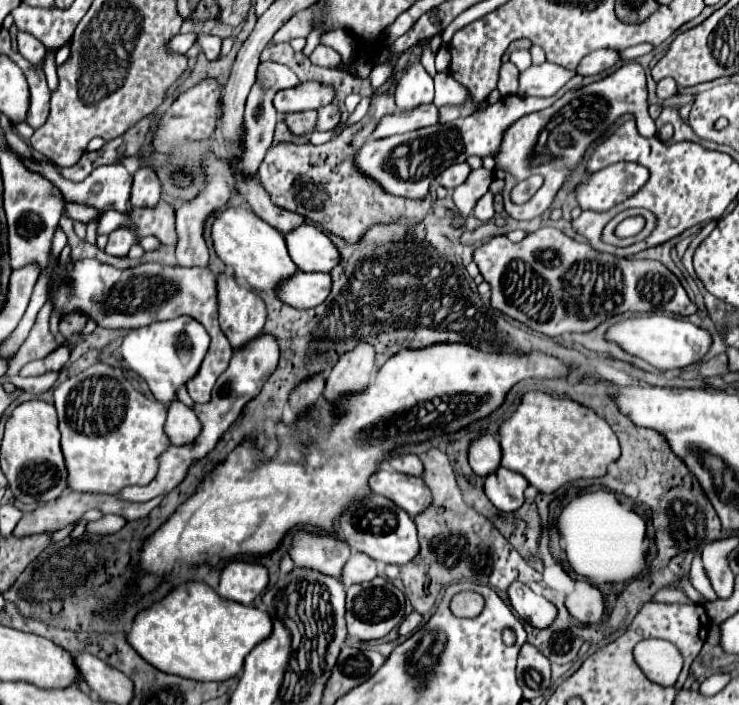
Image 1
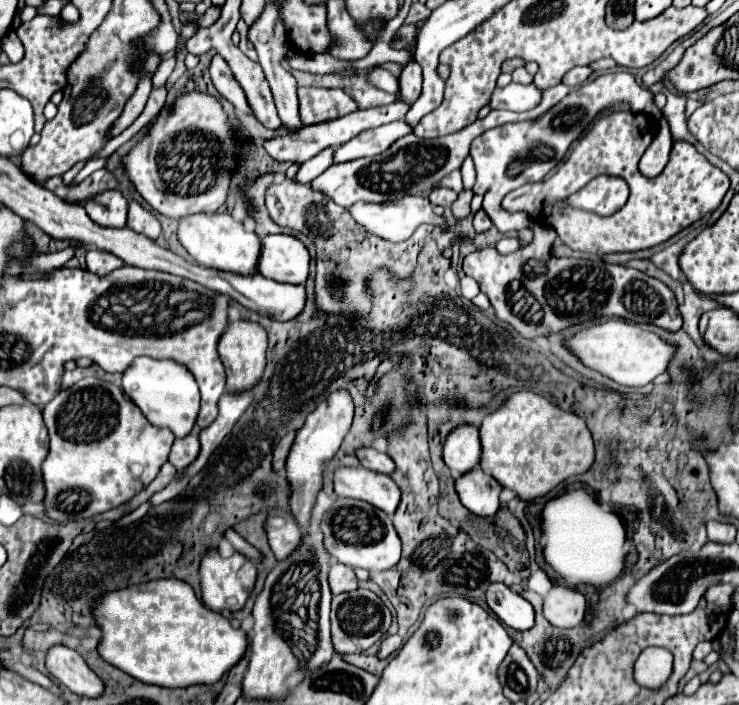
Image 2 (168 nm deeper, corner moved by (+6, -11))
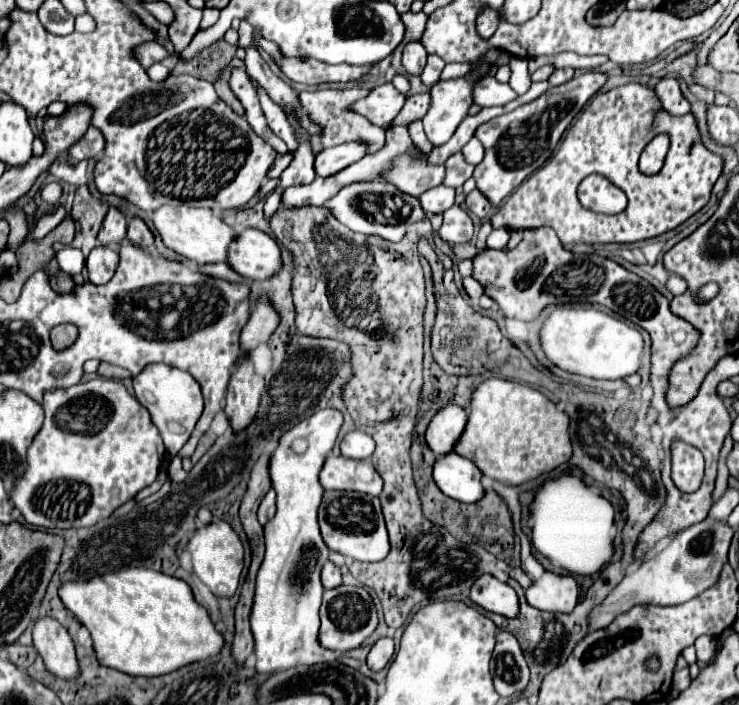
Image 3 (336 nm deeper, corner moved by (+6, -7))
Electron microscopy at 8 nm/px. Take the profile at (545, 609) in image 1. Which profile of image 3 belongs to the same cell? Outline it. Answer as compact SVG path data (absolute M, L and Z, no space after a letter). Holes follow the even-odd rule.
M491 574L479 576L473 582L473 588L469 590L469 598L477 606L501 614L505 618L515 618L519 614L519 600L515 590L505 582L499 582Z

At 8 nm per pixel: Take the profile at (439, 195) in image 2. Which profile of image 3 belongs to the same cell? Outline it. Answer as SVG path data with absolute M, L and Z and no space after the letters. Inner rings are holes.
M437 186L437 188L421 194L419 202L421 202L421 208L425 210L425 214L443 214L445 210L449 210L453 206L455 190L447 188L447 186Z

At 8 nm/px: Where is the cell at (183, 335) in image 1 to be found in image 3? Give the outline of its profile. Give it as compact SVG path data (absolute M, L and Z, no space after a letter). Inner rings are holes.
M149 364L141 374L133 378L133 388L137 400L149 410L153 424L159 428L167 452L171 456L177 456L203 412L203 394L197 380L193 380L189 372L181 372L179 368L167 364Z

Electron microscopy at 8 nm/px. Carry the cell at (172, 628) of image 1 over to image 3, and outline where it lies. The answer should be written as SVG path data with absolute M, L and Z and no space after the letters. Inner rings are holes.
M123 568L121 572L93 580L67 580L67 584L59 588L59 598L89 630L99 664L131 676L161 676L185 664L209 658L223 648L223 636L215 630L207 610L195 602L191 588L179 578L149 568Z

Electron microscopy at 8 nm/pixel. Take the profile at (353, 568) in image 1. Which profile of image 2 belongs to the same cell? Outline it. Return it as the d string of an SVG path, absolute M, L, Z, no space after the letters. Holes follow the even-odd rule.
M335 564L331 566L329 572L329 586L333 594L341 594L341 592L351 592L359 586L359 580L353 572L353 568L345 566L345 564Z

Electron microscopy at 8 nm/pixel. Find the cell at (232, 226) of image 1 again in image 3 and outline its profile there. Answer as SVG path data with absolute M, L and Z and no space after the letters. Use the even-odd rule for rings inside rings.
M161 206L153 212L153 224L163 240L163 244L175 254L195 262L195 264L217 264L227 258L227 248L237 236L231 226L227 226L209 208L191 206Z

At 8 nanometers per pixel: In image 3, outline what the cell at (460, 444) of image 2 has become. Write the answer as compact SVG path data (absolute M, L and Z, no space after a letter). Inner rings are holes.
M447 404L437 414L433 414L425 440L427 446L435 452L435 456L445 456L445 452L453 452L453 446L467 424L467 412L461 406Z

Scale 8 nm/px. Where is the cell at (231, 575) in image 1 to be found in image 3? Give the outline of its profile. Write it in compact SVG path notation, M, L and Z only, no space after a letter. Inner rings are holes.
M213 520L207 526L195 530L191 540L185 544L185 550L191 554L193 574L209 586L215 596L231 598L239 586L239 576L243 570L243 544L233 528L223 520Z

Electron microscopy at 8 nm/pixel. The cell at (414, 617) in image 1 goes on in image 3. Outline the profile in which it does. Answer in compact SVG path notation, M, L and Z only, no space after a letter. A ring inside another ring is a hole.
M381 638L369 650L369 654L367 654L367 666L373 672L379 672L379 670L383 670L387 666L391 656L393 656L393 640L391 638Z

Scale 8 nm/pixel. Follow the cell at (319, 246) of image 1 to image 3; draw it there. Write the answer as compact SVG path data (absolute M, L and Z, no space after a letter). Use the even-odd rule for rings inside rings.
M255 228L237 234L225 262L247 280L265 280L281 268L277 242Z

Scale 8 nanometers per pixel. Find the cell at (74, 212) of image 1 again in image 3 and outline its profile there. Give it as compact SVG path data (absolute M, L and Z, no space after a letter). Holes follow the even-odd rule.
M205 264L205 266L199 266L201 272L205 272L207 276L219 276L223 280L229 280L229 282L247 282L245 278L241 278L237 272L233 272L227 264Z

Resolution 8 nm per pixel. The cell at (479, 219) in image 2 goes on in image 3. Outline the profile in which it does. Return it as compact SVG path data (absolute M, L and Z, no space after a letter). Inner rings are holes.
M477 188L471 190L471 192L465 196L465 204L467 204L467 208L469 208L475 216L479 216L479 218L489 218L491 212L493 212L493 206L489 204L489 200L487 200Z

